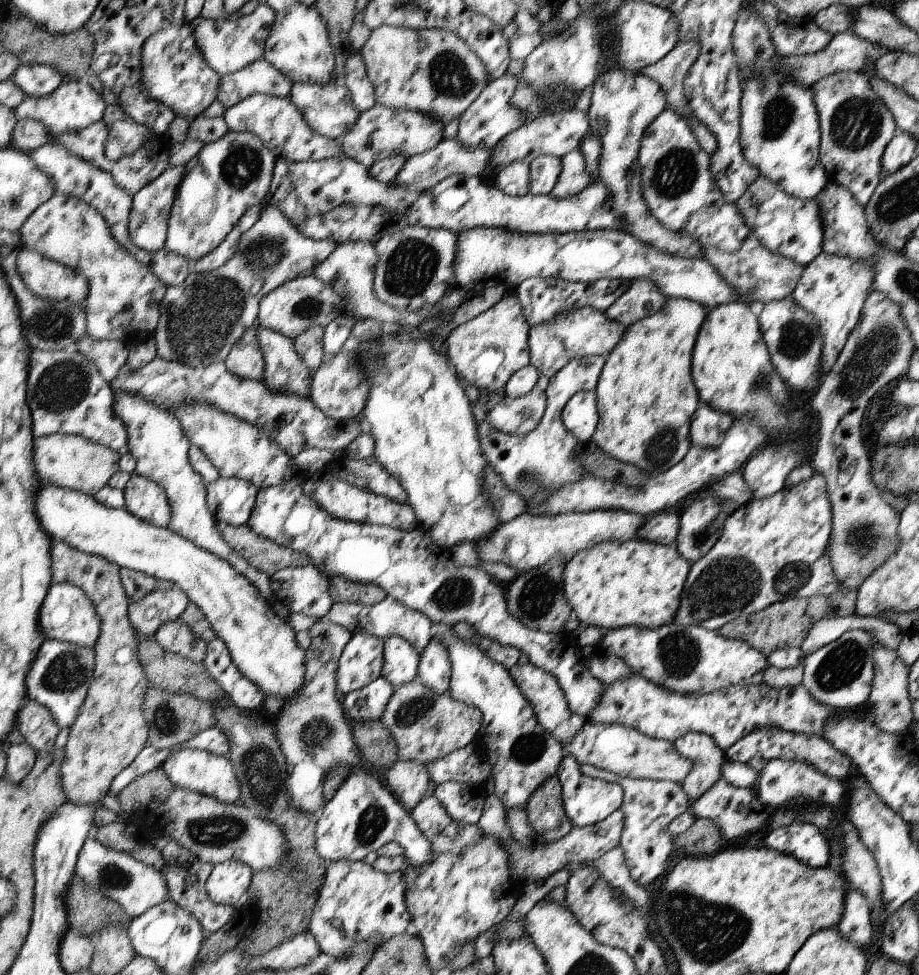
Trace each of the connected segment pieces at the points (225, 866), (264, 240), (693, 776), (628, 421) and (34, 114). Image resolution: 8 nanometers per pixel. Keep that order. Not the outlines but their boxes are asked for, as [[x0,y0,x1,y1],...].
[[206,860,252,906],[154,205,336,368],[675,733,726,809],[592,296,706,476],[14,80,106,140]]

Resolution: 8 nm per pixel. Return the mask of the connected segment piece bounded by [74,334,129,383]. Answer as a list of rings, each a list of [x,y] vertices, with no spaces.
[[[89,334],[84,340],[78,340],[74,348],[88,360],[94,361],[109,383],[120,374],[120,368],[127,364],[129,355],[129,346],[125,343],[116,340],[96,340]]]

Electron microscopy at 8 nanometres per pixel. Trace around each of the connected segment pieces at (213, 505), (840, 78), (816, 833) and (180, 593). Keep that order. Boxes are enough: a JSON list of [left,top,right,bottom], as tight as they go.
[[206,476,260,527],[812,72,898,207],[761,822,832,868],[128,590,191,638]]

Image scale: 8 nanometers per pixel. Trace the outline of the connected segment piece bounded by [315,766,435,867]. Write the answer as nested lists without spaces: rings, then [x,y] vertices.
[[[360,766],[348,768],[348,778],[336,794],[324,803],[317,819],[315,836],[316,852],[324,861],[364,860],[370,852],[395,842],[404,848],[406,863],[409,866],[422,866],[434,858],[430,840],[420,832],[420,828],[404,805],[374,778],[369,769]]]

